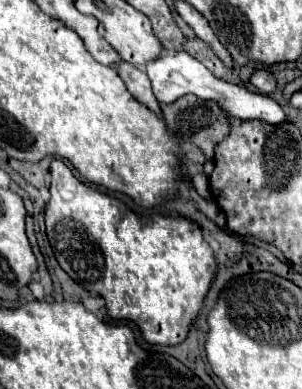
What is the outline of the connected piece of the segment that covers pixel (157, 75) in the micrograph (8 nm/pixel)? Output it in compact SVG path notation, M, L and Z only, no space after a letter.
M175 52L175 54L163 54L161 58L157 58L155 62L145 66L151 84L153 84L153 94L161 104L171 104L177 98L185 96L185 94L195 94L203 100L213 100L217 102L229 118L241 118L241 120L265 120L269 124L281 124L285 120L285 112L283 108L269 96L263 94L255 94L249 92L237 84L229 84L225 80L215 78L201 62L197 62L193 56L189 56L187 52Z

